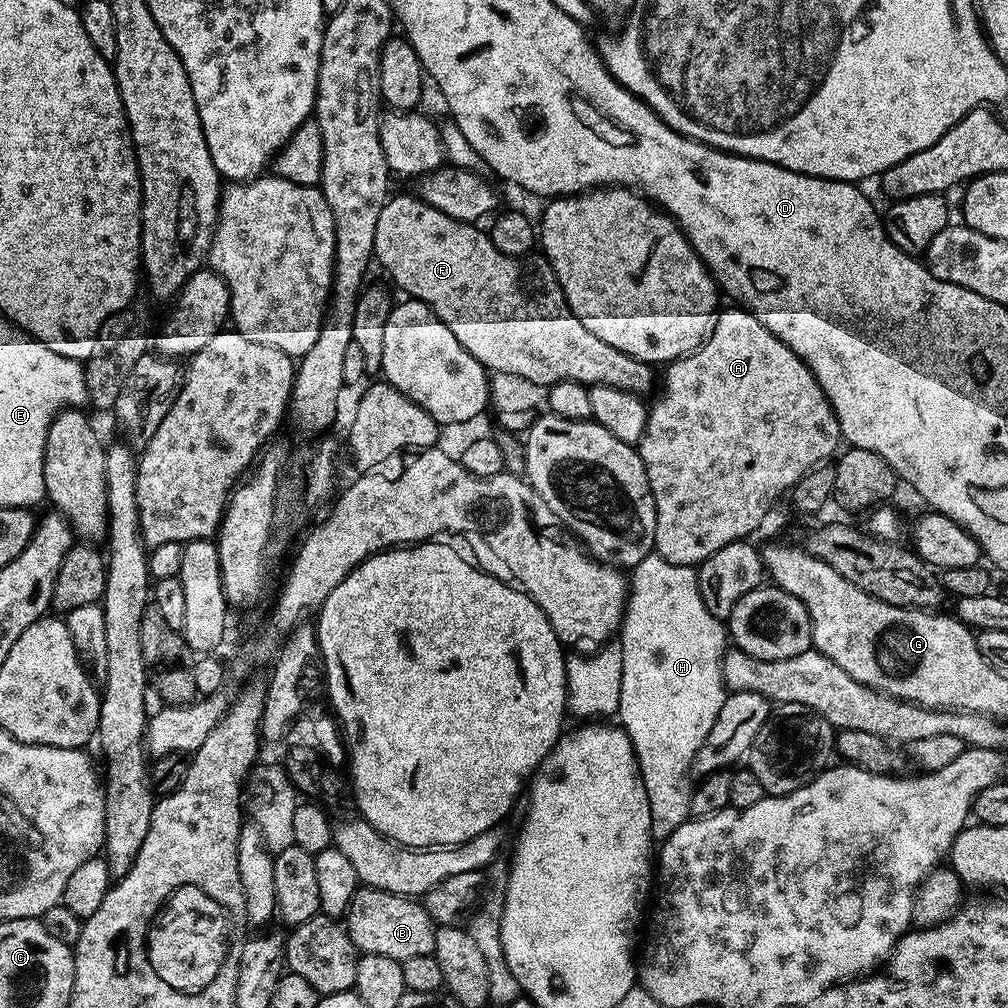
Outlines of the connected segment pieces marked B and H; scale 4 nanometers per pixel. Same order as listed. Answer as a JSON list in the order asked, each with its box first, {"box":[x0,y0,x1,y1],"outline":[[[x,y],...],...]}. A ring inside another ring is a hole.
[{"box":[346,886,437,962],"outline":[[[361,886],[356,889],[346,913],[348,937],[364,956],[386,954],[401,962],[419,956],[431,956],[436,950],[437,923],[430,918],[419,899]]]},{"box":[618,555,726,842],"outline":[[[658,555],[647,556],[638,562],[636,568],[630,572],[630,595],[624,609],[624,623],[620,626],[618,643],[622,650],[622,698],[620,699],[620,710],[618,713],[619,723],[636,751],[636,760],[640,763],[640,773],[646,786],[648,801],[650,802],[650,814],[652,818],[652,834],[657,841],[663,842],[667,836],[674,834],[678,826],[682,826],[692,816],[692,794],[694,791],[694,780],[688,775],[693,775],[696,763],[696,752],[706,742],[706,734],[710,734],[710,726],[718,718],[718,710],[722,710],[722,702],[726,695],[724,687],[724,675],[722,674],[722,662],[726,651],[726,628],[710,610],[706,610],[706,602],[702,602],[702,594],[698,590],[698,578],[696,568],[691,564],[675,564],[666,562]]]}]

